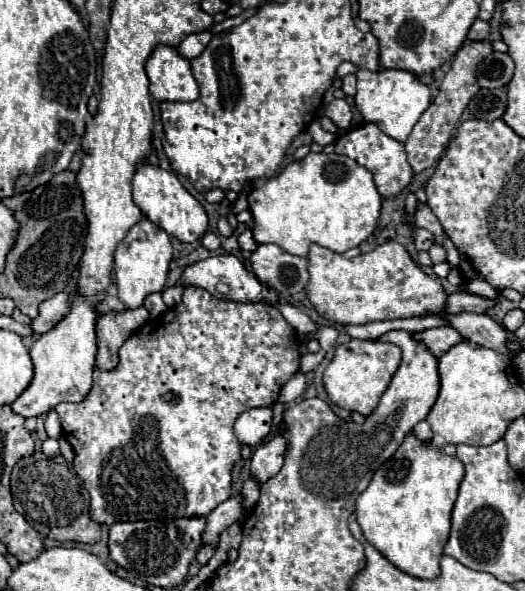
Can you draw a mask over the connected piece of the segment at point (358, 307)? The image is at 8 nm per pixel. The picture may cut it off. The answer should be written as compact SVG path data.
M387 241L385 245L379 245L371 253L357 255L355 259L345 259L339 253L333 253L321 245L311 245L307 255L307 271L309 271L309 283L305 287L309 301L313 301L319 315L323 315L327 321L335 325L363 325L371 321L385 321L385 319L399 319L399 317L419 317L425 313L441 313L441 305L445 305L445 289L441 287L437 277L425 275L409 257L407 249L399 243Z

